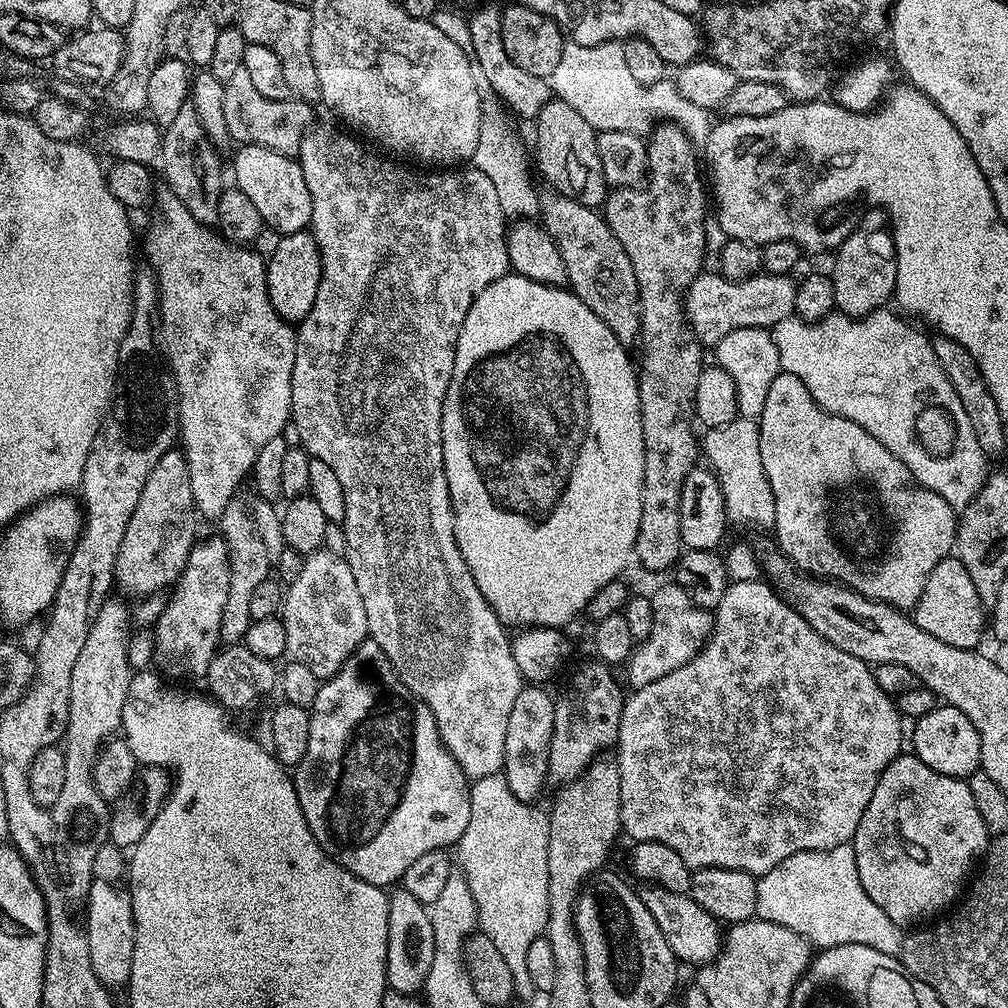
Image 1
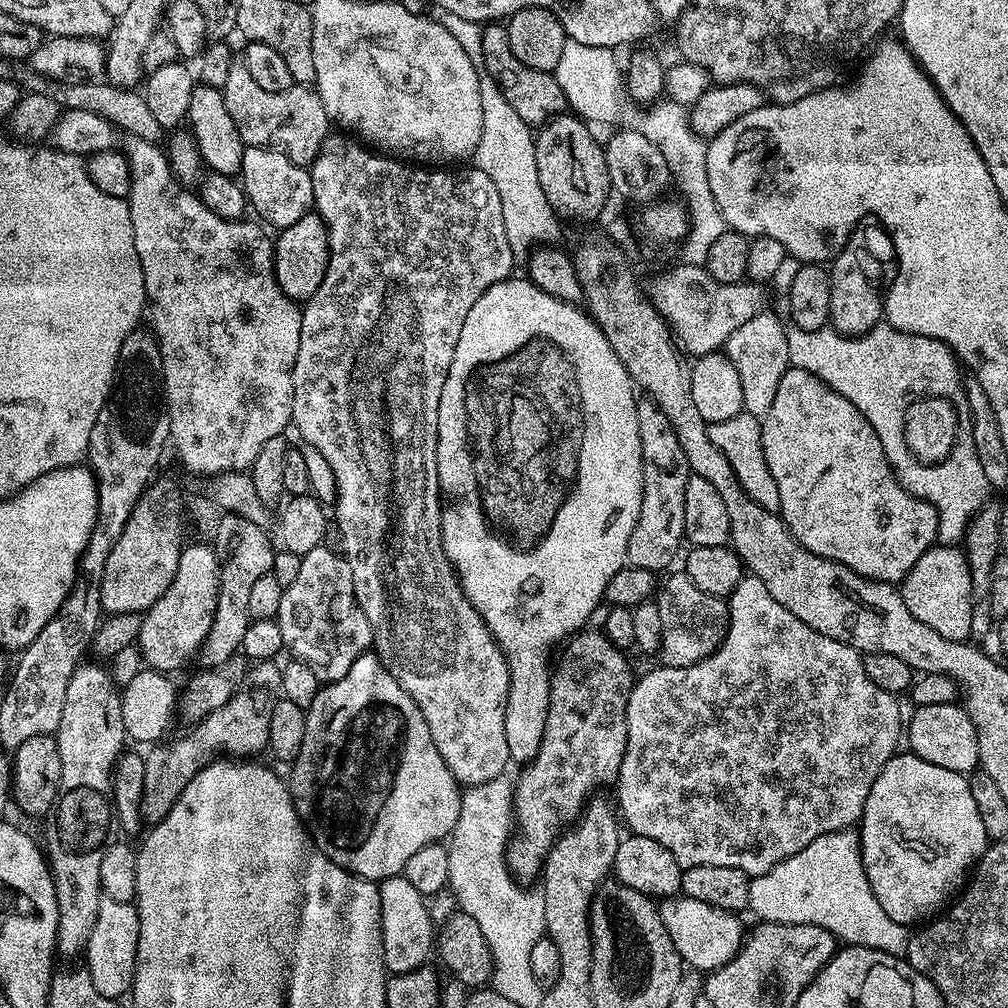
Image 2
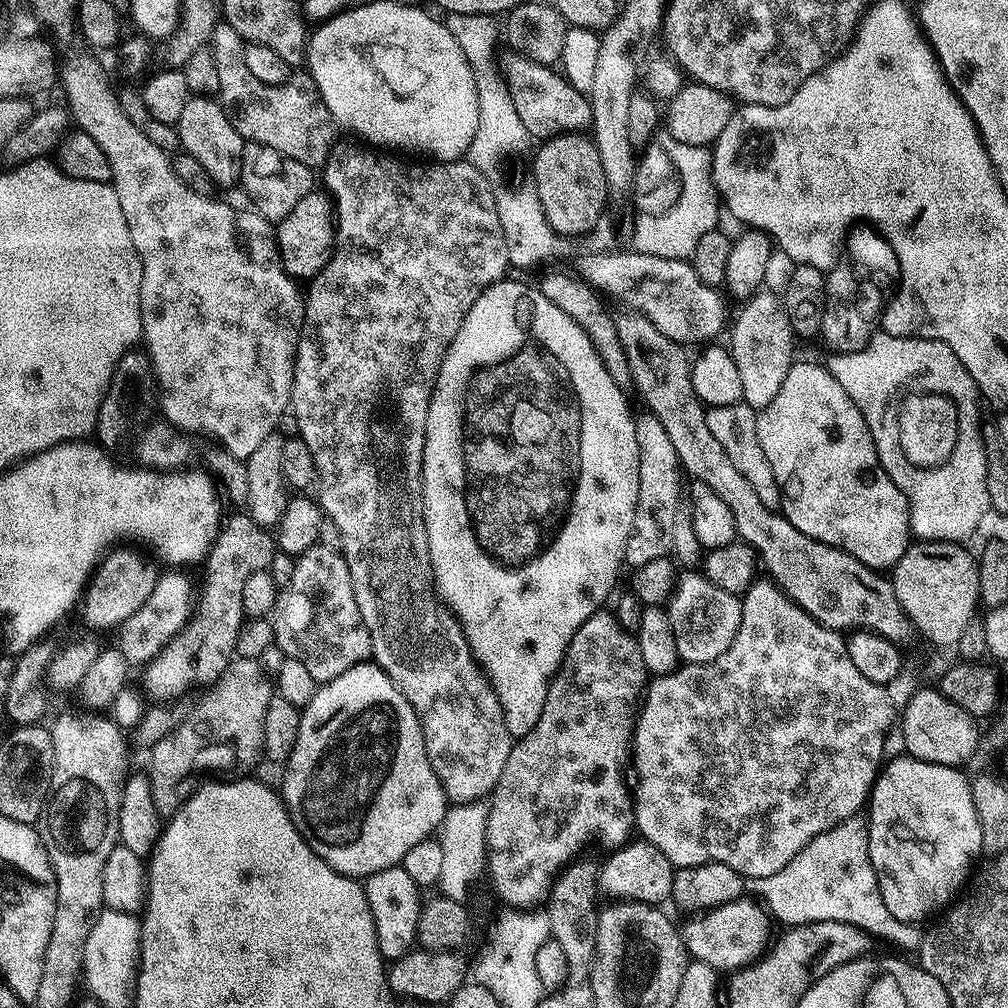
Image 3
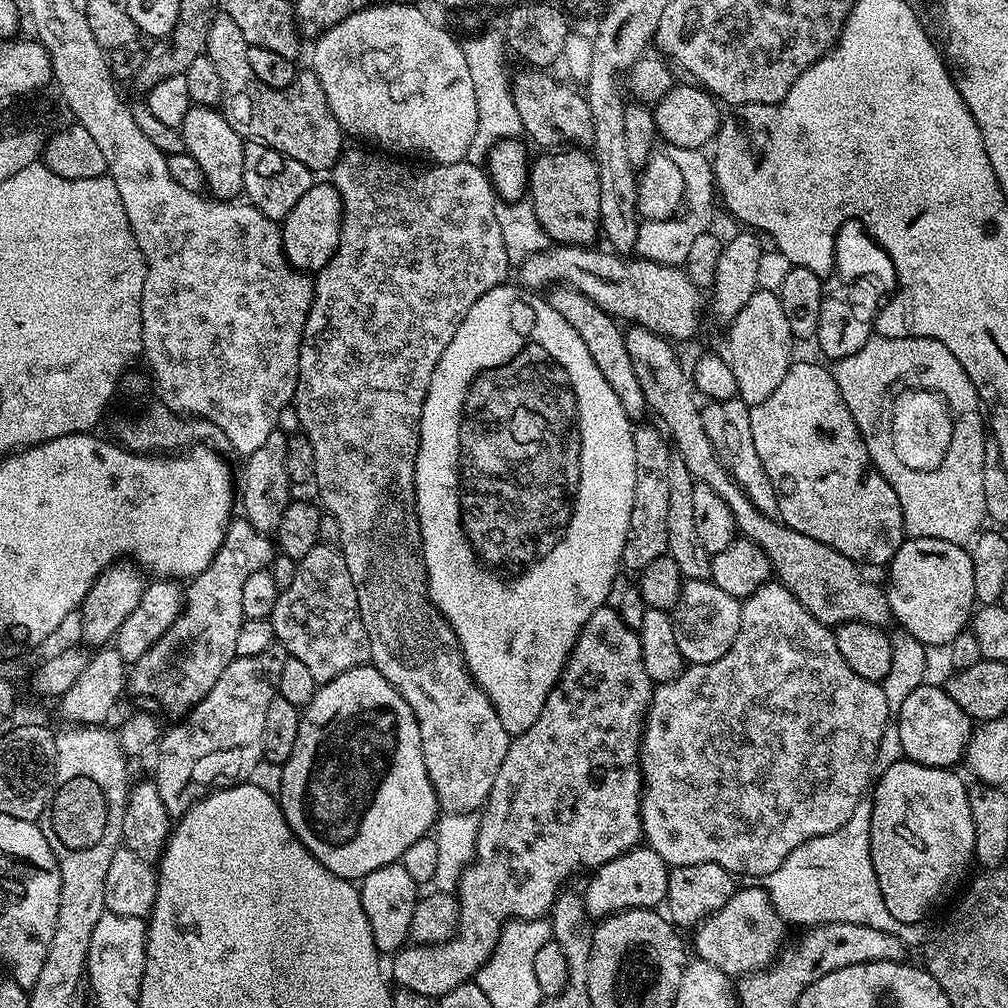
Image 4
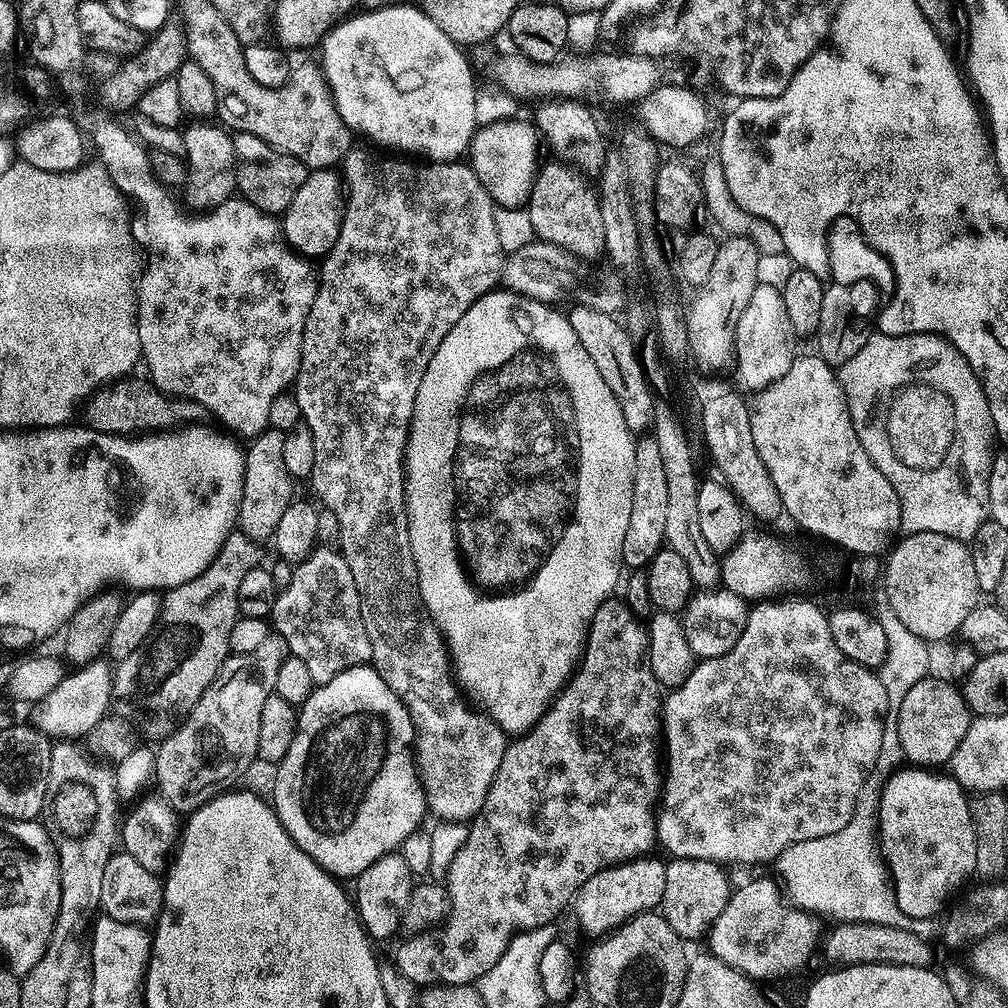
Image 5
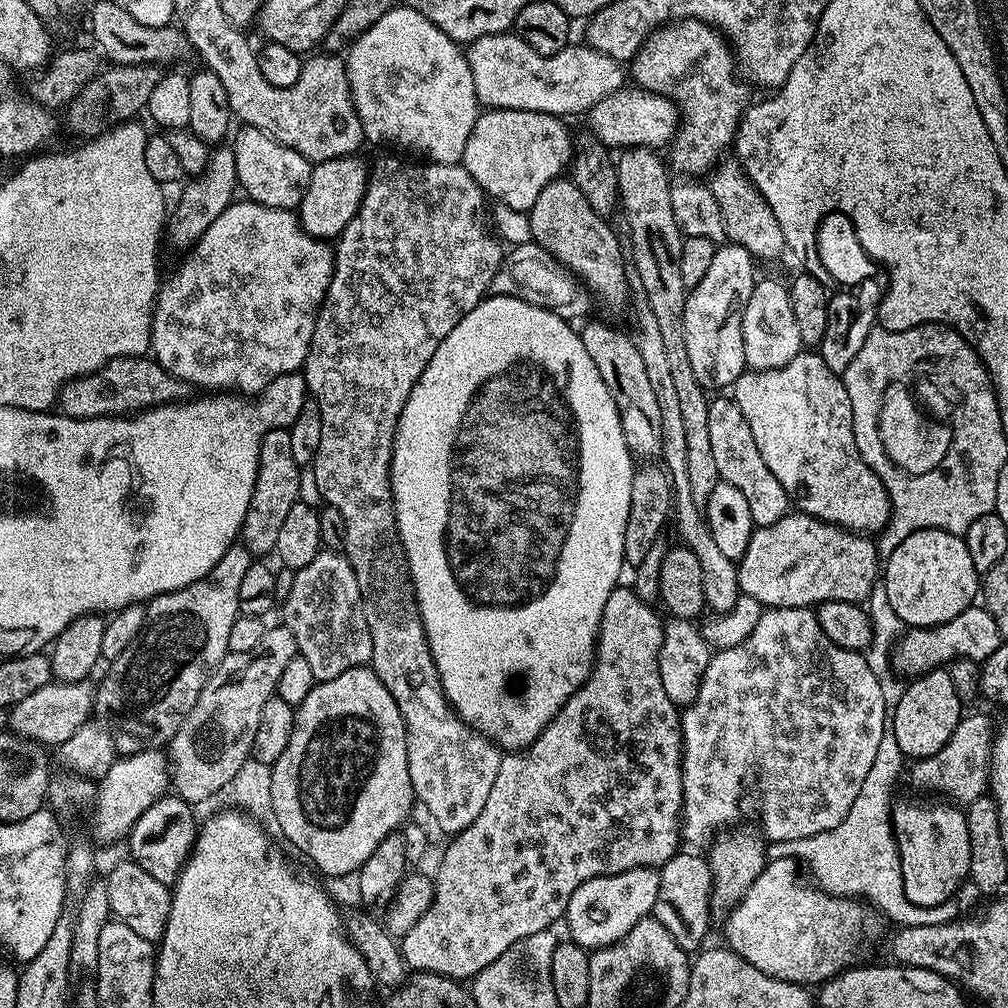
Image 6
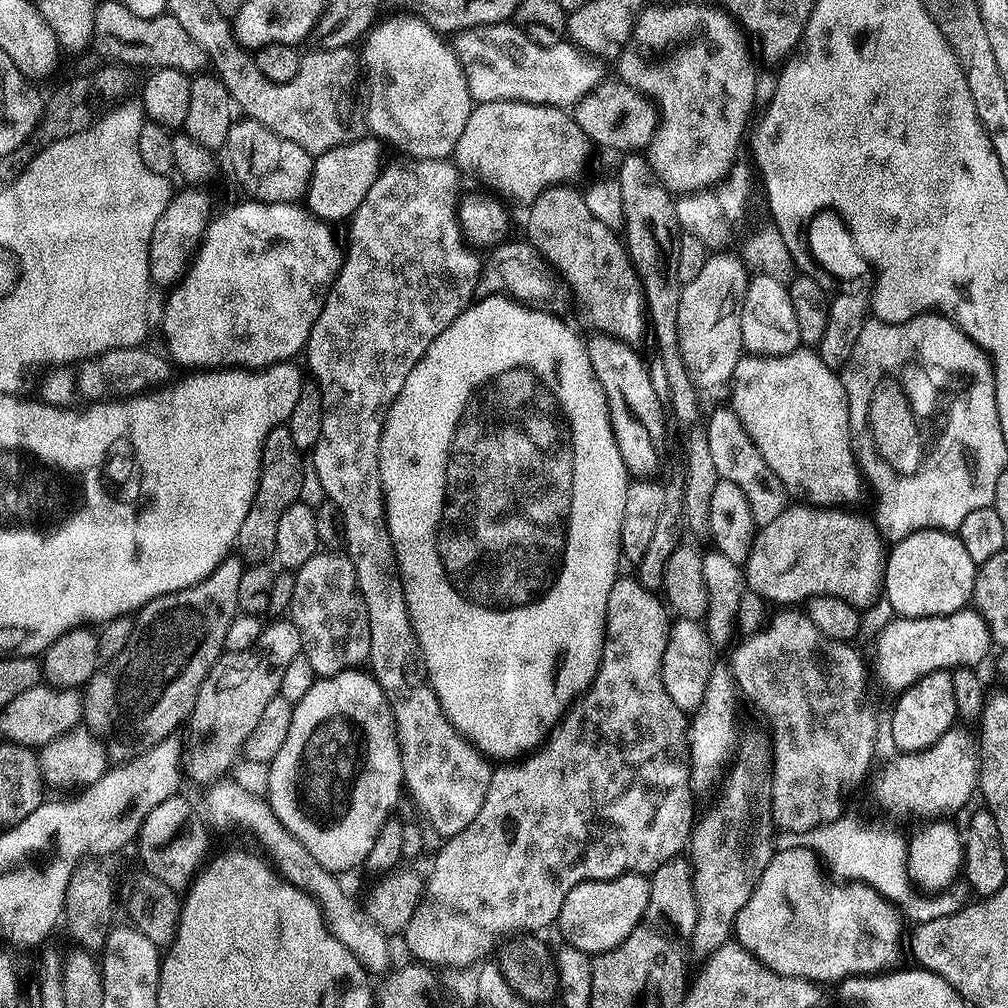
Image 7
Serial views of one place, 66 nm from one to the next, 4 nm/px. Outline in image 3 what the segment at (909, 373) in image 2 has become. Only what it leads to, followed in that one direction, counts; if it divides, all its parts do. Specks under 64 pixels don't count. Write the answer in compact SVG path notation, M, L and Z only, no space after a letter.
M880 330L870 338L870 342L864 347L864 354L842 352L829 355L829 357L829 360L826 360L827 370L834 378L838 378L840 384L844 380L844 366L850 360L858 360L862 364L862 374L864 374L862 378L866 378L868 370L874 366L882 366L888 362L892 362L892 364L894 362L914 362L914 366L910 366L912 368L910 372L918 372L916 376L912 376L912 378L906 378L904 374L900 374L900 376L896 374L896 378L894 378L894 374L890 376L890 380L900 380L900 382L910 380L910 386L906 386L906 388L904 388L904 384L898 386L901 393L898 396L907 398L911 394L911 388L952 388L952 396L956 396L960 407L960 444L956 444L956 456L952 456L952 464L948 464L948 468L940 468L940 472L928 472L925 468L910 463L905 453L882 454L880 462L886 462L884 469L890 470L890 478L894 482L894 486L898 486L898 490L902 490L902 494L908 500L913 537L924 542L929 540L967 541L967 536L975 534L976 527L984 520L984 515L990 512L992 503L990 502L990 494L986 494L986 454L984 453L984 440L980 436L981 417L979 418L980 410L976 406L976 400L978 401L976 383L974 378L970 378L966 366L962 366L962 362L958 362L958 354L954 354L954 350L950 350L950 346L946 346L941 340L906 342L906 336L891 336L890 333Z

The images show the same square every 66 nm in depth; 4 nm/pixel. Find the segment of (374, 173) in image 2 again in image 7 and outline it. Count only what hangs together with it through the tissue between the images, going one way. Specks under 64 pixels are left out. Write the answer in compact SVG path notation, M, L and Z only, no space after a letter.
M400 158L397 164L385 163L381 167L380 175L376 177L376 181L370 186L366 198L362 198L362 206L358 206L358 210L351 216L350 223L347 225L347 227L349 226L348 244L346 240L346 251L342 256L340 273L336 276L336 281L334 281L331 288L328 289L328 297L324 299L324 305L314 322L314 326L310 330L306 345L308 368L312 371L311 379L319 386L320 393L322 394L322 434L318 438L318 442L310 450L310 463L314 466L314 470L317 471L318 481L321 482L321 488L324 491L325 497L327 497L331 504L338 506L340 521L344 524L342 548L347 555L348 561L354 566L358 590L362 594L362 602L366 602L366 618L370 622L370 650L368 651L366 664L370 669L370 674L384 692L384 697L390 706L392 717L396 723L396 741L400 747L402 770L404 771L403 787L406 789L407 795L408 792L412 795L413 802L424 811L425 818L436 827L436 832L440 835L440 838L447 838L458 834L462 830L466 830L466 826L470 826L470 822L474 822L474 818L478 815L478 810L482 810L482 802L486 802L486 790L490 786L490 778L494 768L444 717L444 711L440 708L438 698L432 693L432 685L428 683L428 677L424 671L424 661L420 658L420 647L416 642L415 636L410 634L408 607L402 603L400 571L397 570L394 563L390 534L386 531L384 523L384 491L380 485L376 462L378 459L380 435L384 429L384 415L398 398L402 386L406 386L406 378L410 378L410 370L414 370L416 363L424 357L430 342L434 342L434 338L438 338L438 334L442 334L442 330L446 330L446 326L450 326L450 322L454 322L454 318L458 318L458 314L463 312L469 304L473 303L474 295L478 290L482 260L481 257L476 257L475 254L477 255L477 253L466 245L460 231L458 206L456 203L458 194L458 191L456 192L456 183L460 179L462 179L462 176L455 163L448 160Z

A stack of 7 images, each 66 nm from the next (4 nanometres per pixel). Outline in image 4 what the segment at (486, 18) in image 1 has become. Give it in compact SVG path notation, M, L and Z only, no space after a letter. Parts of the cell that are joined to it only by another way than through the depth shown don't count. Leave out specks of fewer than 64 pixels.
M524 70L514 76L512 88L514 106L525 133L529 132L536 140L569 140L569 145L591 145L594 141L594 118L590 114L587 95L583 91L575 92L538 70Z

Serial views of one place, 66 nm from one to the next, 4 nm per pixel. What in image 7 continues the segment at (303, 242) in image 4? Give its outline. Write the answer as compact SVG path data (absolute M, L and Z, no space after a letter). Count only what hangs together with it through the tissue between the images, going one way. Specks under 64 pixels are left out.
M375 138L368 140L352 140L342 142L336 148L326 150L321 156L315 157L312 166L312 177L306 193L306 207L312 215L325 222L332 220L347 221L362 206L362 198L370 190L370 186L380 175L381 141Z

